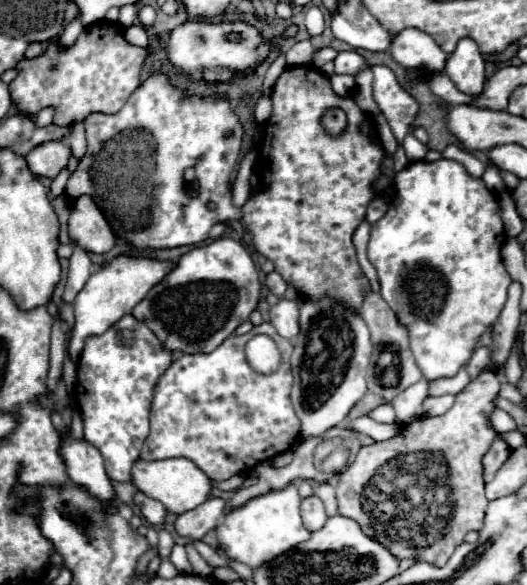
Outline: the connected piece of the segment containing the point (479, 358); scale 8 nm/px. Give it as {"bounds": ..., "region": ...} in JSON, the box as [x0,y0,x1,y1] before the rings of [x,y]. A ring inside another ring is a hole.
{"bounds":[466,347,490,379],"region":[[[478,347],[478,349],[472,353],[470,361],[466,363],[466,371],[468,371],[468,375],[474,379],[474,377],[478,377],[480,371],[482,371],[484,367],[488,367],[488,365],[490,365],[490,347]]]}

